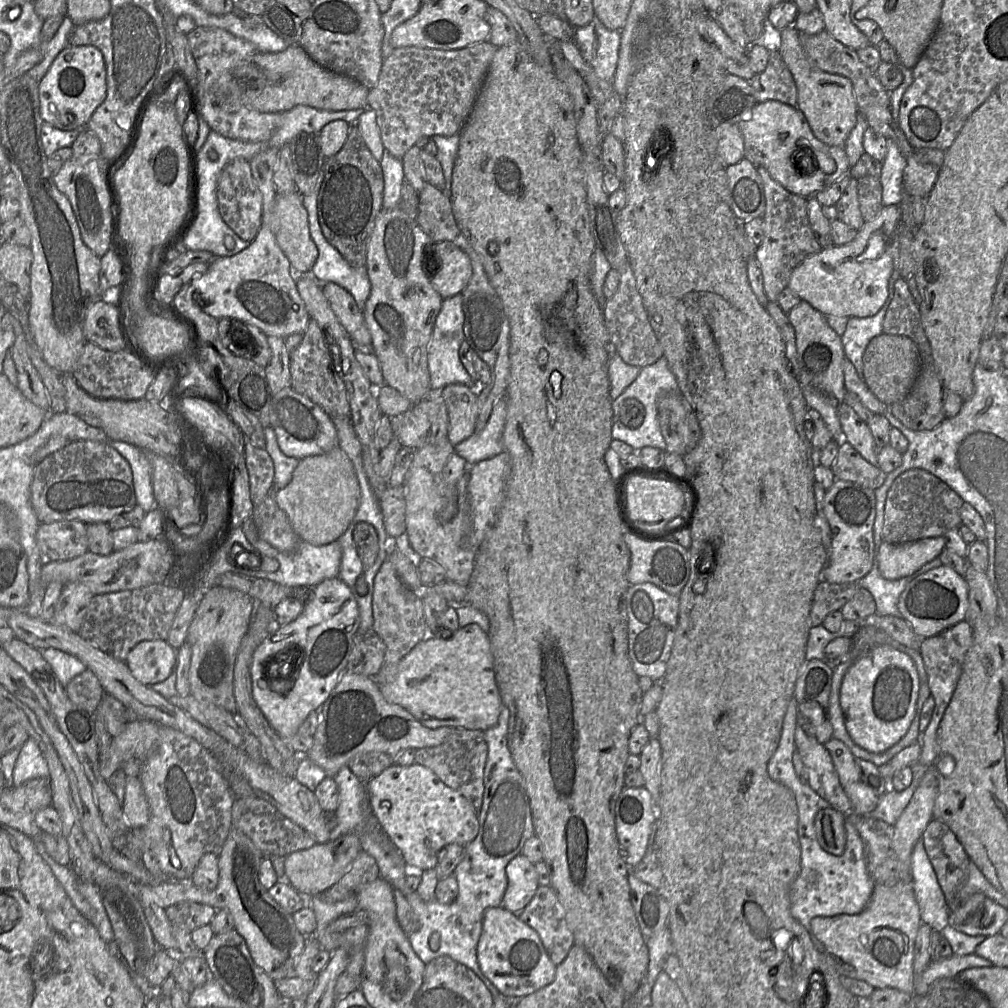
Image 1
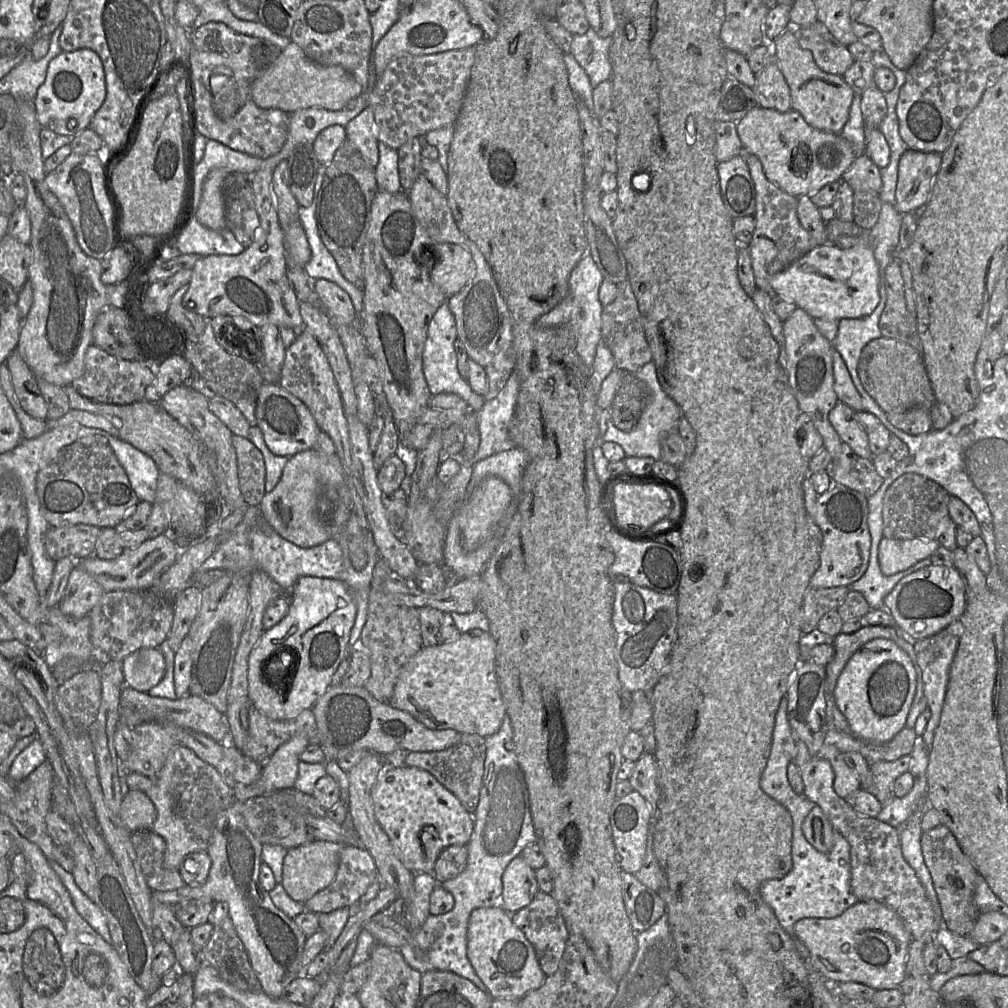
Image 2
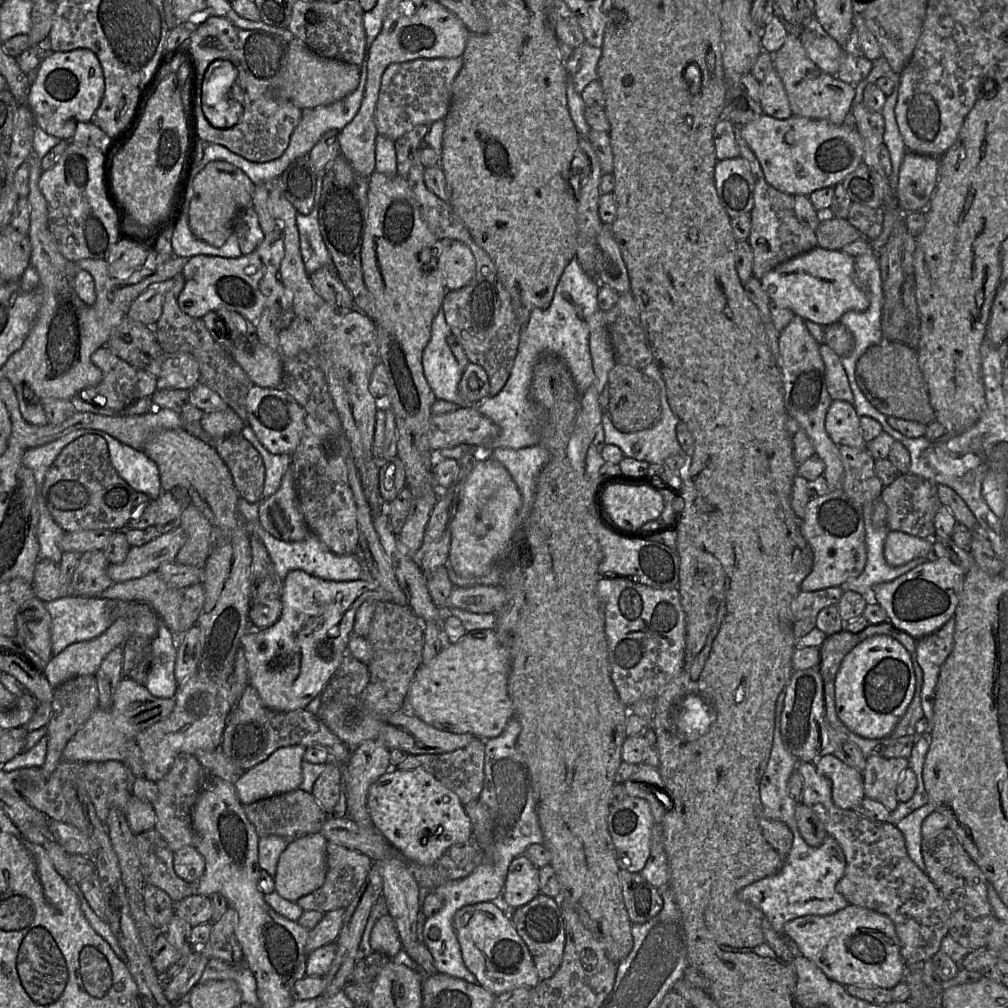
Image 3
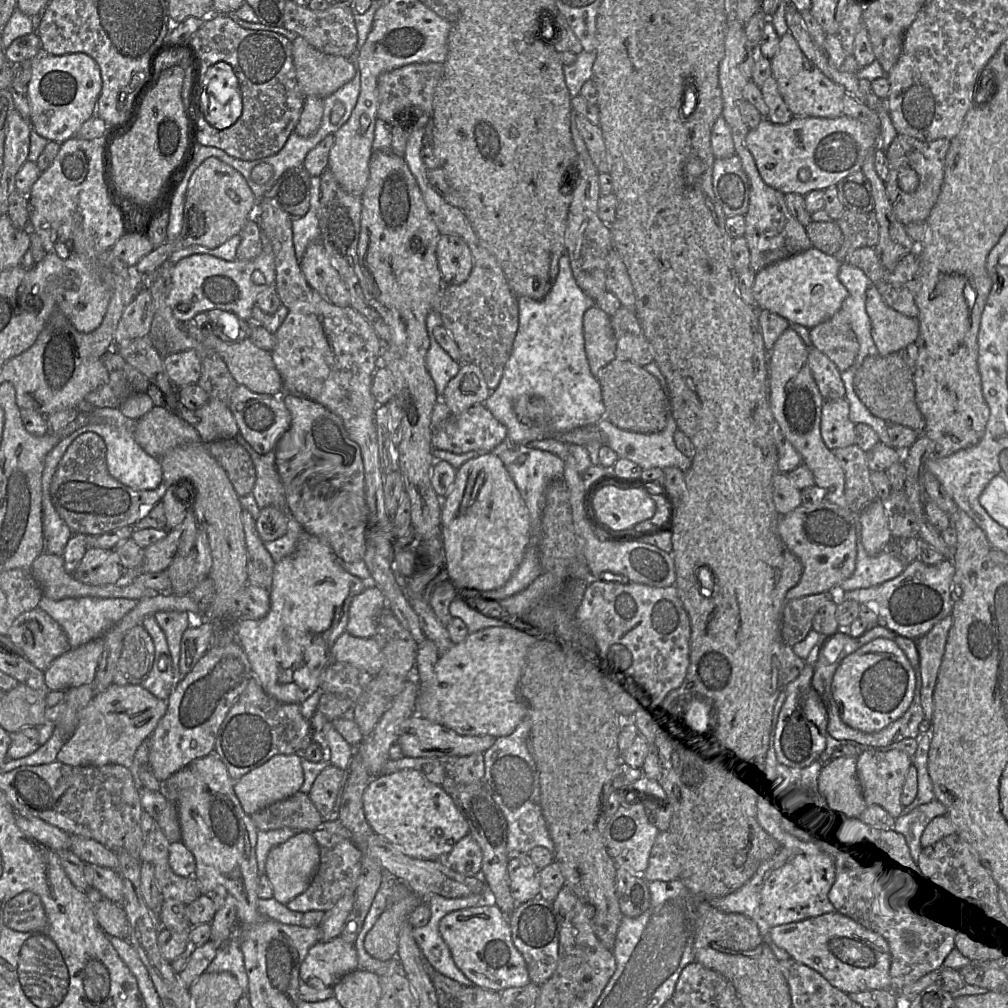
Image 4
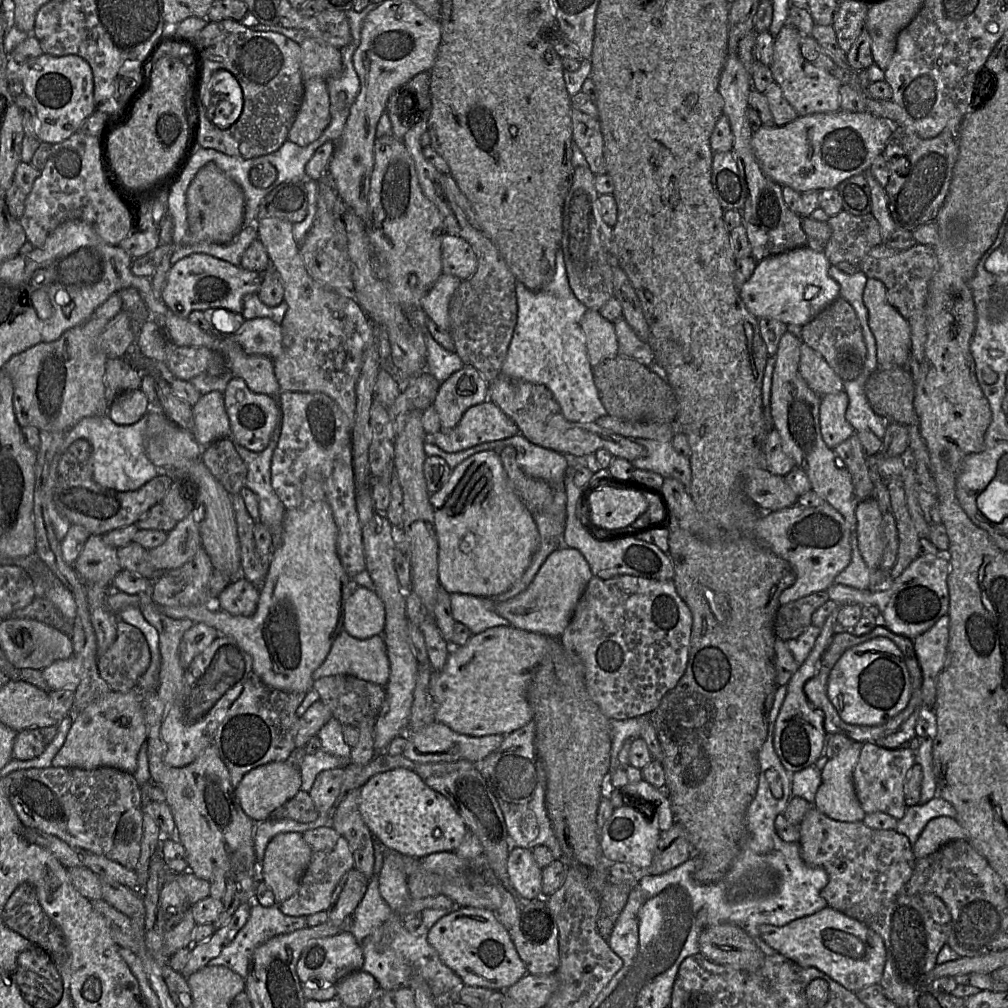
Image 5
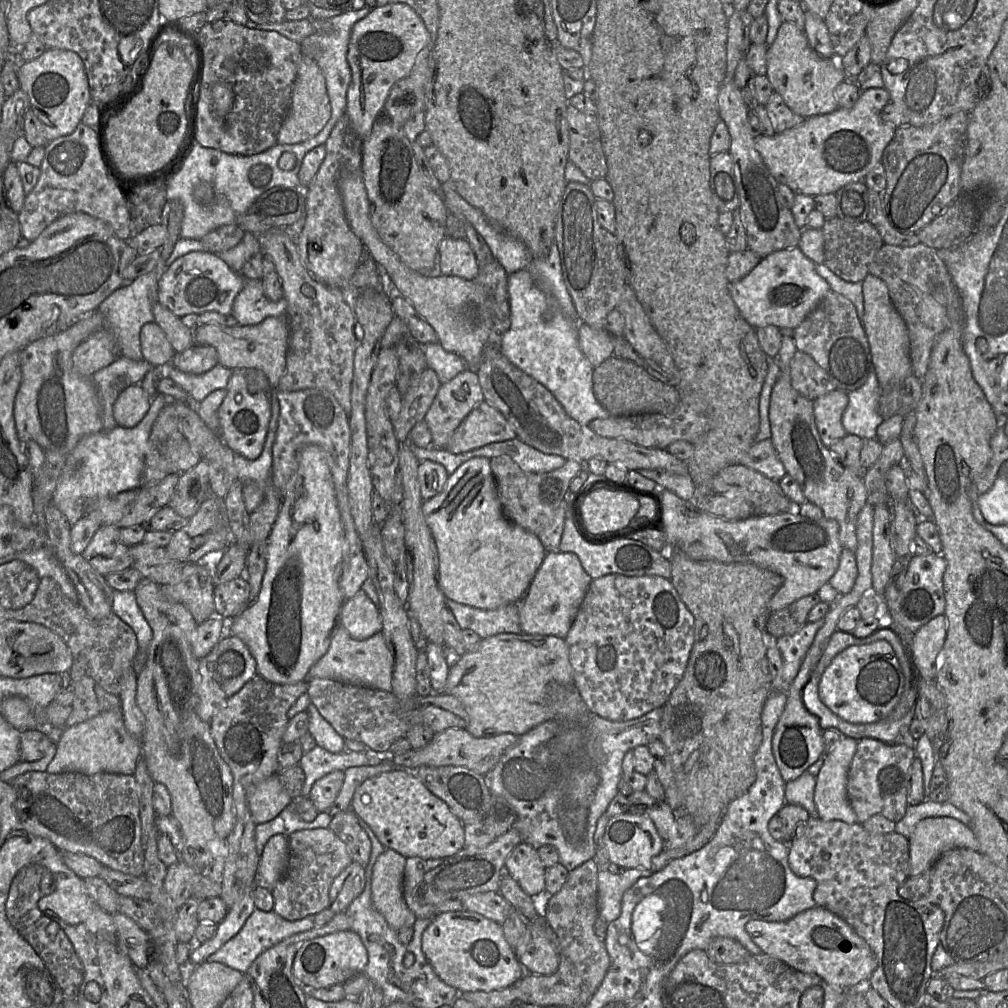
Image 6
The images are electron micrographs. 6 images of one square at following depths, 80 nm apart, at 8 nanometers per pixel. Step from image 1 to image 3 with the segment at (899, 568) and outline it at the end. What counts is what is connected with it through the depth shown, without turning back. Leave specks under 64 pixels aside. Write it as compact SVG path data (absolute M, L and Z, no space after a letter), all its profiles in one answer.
M889 531L884 541L884 557L892 567L902 566L915 558L926 558L933 539L922 539L903 532Z

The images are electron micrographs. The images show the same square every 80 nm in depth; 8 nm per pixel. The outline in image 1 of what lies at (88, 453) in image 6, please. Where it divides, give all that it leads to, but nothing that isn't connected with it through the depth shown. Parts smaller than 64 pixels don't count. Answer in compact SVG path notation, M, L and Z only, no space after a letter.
M90 438L91 441L107 444L114 448L130 465L136 504L146 513L156 507L152 487L152 465L149 455L140 448L109 438Z

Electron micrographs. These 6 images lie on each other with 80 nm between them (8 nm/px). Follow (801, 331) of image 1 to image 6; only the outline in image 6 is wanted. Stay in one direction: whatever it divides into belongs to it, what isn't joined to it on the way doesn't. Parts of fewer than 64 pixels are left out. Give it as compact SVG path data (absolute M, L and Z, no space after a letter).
M783 335L776 356L780 374L770 396L770 439L777 456L785 467L786 474L801 485L806 500L817 505L822 510L824 518L835 520L838 523L842 547L855 552L857 516L867 503L864 477L853 473L822 443L815 425L813 401L792 387L790 362L796 350L793 338Z

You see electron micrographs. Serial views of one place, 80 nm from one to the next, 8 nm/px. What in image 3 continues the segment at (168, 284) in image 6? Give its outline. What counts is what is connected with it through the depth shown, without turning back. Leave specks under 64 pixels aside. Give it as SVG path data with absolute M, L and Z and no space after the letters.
M258 184L254 187L252 206L258 216L263 240L253 252L238 258L196 255L188 259L181 273L184 277L184 287L177 299L178 306L184 313L194 318L202 318L207 312L228 309L240 313L257 326L257 319L266 307L279 305L282 311L292 309L291 294L279 278L279 268L284 257L284 239L282 224L272 216L268 208L269 193L269 184Z

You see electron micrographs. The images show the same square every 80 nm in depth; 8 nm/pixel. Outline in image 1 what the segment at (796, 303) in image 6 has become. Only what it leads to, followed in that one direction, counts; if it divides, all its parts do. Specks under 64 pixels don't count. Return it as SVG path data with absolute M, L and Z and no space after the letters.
M899 205L882 206L873 220L863 223L850 243L821 248L806 258L792 272L787 287L825 316L874 316L888 296L888 282L895 269L893 238L900 214Z

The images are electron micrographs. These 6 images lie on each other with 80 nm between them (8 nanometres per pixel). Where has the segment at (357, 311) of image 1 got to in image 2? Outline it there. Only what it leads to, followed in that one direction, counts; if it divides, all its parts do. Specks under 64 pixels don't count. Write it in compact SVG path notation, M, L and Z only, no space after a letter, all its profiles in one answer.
M326 279L315 280L313 286L321 308L331 317L331 323L354 325L358 322L359 315L352 300L341 287Z

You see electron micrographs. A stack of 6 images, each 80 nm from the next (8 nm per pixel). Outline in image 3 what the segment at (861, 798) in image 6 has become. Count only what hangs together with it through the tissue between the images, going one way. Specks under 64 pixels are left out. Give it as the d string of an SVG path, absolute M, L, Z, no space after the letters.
M868 756L862 770L865 797L881 802L889 811L899 804L896 789L907 768L908 758Z

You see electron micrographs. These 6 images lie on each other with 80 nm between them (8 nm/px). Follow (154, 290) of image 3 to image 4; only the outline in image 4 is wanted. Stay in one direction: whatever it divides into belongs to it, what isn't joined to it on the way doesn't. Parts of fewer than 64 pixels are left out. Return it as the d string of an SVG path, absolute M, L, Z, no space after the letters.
M142 289L121 316L114 336L115 345L149 336L153 317L152 295L149 289Z

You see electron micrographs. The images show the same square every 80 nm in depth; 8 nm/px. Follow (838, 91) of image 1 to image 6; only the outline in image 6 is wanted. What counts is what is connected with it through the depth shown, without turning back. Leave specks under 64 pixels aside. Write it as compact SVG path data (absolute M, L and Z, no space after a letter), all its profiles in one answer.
M783 21L777 36L767 52L766 75L786 105L803 118L824 115L839 108L836 87L847 79L837 57L824 58L811 48L803 29Z

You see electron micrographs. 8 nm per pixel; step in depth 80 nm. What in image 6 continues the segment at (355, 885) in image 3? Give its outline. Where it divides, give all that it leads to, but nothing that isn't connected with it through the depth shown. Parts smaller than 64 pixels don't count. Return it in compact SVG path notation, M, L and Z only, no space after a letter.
M329 828L296 831L288 836L289 861L281 880L270 889L274 898L274 911L286 920L300 920L330 907L329 892L334 879L353 861L346 844Z

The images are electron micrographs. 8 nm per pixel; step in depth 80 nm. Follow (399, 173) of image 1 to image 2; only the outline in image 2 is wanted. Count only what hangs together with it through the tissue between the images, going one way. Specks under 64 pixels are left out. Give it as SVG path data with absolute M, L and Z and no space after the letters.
M378 142L379 161L375 167L378 190L397 193L402 190L398 171L398 152L385 143Z

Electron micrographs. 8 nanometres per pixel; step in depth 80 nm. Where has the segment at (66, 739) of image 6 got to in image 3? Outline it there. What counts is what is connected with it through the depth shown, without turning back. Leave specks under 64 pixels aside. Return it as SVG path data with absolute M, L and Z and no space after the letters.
M123 678L118 683L109 710L97 707L90 718L68 741L62 751L62 760L70 762L104 762L116 760L123 762L125 743L135 739L138 733L156 722L165 719L173 711L173 698L153 696L144 686L132 679Z

